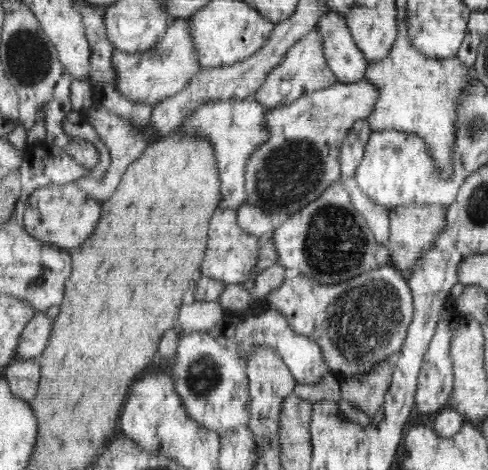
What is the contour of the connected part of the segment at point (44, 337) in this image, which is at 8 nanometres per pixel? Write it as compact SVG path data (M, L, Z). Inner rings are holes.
M38 311L24 326L19 337L16 353L25 359L38 359L46 347L53 322L48 319L46 312Z

